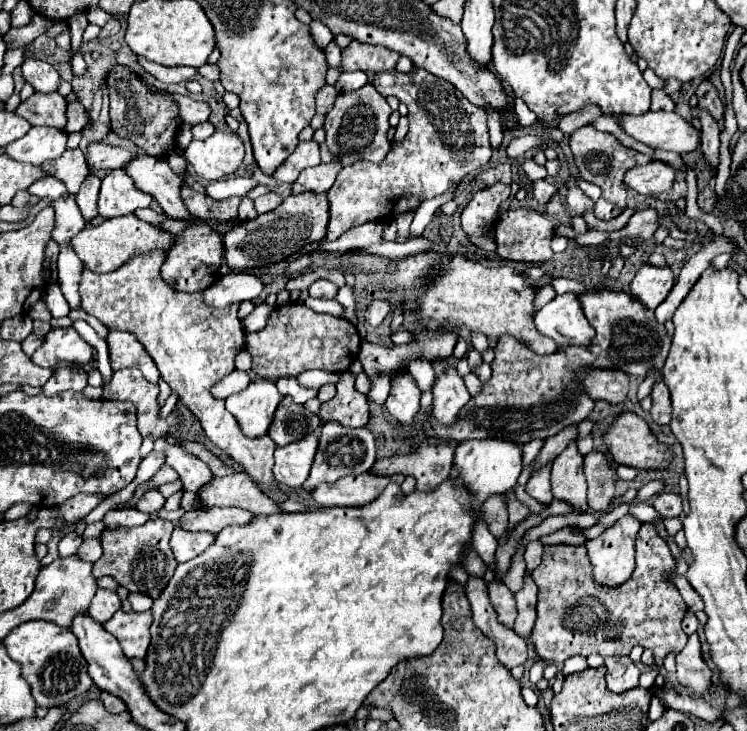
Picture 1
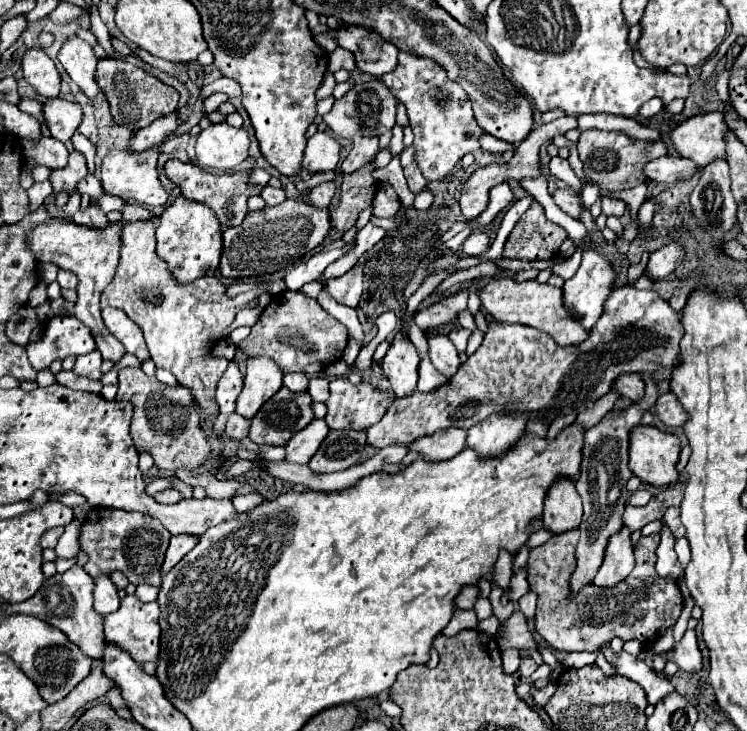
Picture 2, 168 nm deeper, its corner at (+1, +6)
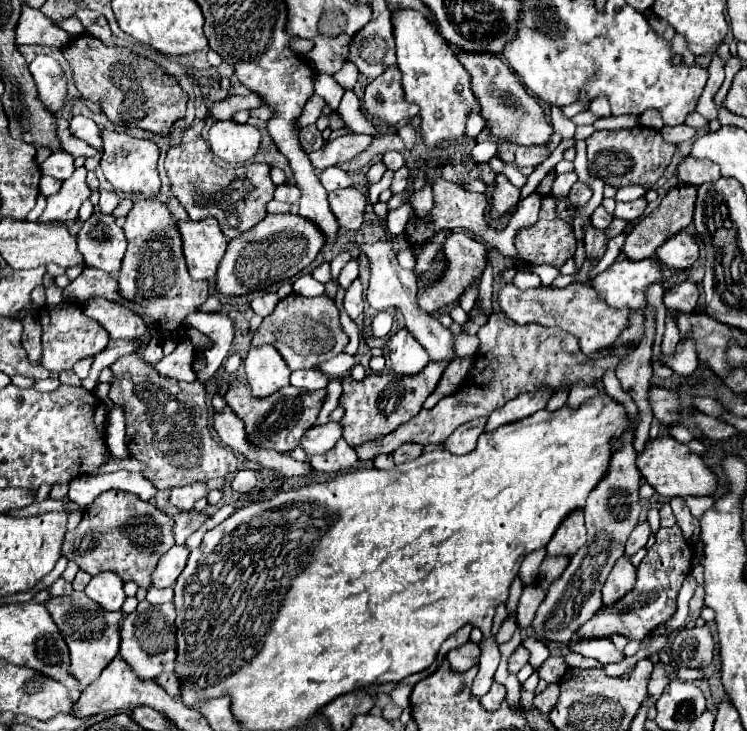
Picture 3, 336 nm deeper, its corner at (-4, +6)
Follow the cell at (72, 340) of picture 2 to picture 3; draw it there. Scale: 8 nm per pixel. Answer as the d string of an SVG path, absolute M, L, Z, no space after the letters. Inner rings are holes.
M76 302L42 306L38 314L40 314L40 324L42 324L42 360L40 364L52 374L70 370L82 358L96 356L100 350L106 348L110 340L106 330L102 330L102 326L98 326L98 322L94 322L92 318L86 318L82 306L78 306Z

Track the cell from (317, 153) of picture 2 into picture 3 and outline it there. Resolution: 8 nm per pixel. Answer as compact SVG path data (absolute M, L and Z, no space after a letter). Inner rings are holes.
M346 132L334 140L328 140L320 150L312 152L310 162L314 168L326 170L328 166L336 166L336 164L344 164L352 160L356 154L366 150L370 142L372 142L372 136L368 134Z

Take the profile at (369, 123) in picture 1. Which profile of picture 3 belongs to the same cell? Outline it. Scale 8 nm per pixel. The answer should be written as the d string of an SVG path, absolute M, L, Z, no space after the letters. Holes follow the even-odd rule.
M388 68L366 86L362 106L370 122L384 126L394 126L400 120L418 114L418 106L404 100L398 68Z

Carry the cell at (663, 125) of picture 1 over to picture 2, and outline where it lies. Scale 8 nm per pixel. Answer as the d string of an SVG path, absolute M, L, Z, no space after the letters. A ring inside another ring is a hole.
M709 112L679 122L669 132L669 138L681 156L693 158L701 168L705 168L719 158L727 160L725 138L729 130L731 128L723 120L721 112Z

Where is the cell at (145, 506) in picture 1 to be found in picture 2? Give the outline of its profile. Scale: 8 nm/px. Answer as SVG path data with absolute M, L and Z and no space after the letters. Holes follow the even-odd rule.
M171 488L171 490L163 490L163 492L157 492L155 498L157 498L157 502L161 502L161 504L177 504L179 500L183 500L181 492L177 492L175 488Z

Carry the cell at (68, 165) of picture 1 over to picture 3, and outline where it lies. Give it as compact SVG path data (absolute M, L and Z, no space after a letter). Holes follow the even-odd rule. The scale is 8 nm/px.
M80 166L74 174L62 182L62 188L48 196L48 204L40 216L40 222L70 222L78 216L84 200L90 198L90 188L86 184L86 168Z

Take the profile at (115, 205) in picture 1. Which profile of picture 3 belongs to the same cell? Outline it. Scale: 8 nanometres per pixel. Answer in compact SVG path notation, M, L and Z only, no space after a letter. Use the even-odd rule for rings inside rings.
M100 128L102 140L104 140L104 156L102 156L102 170L106 180L122 192L128 194L144 194L144 198L156 198L160 194L160 176L156 170L158 158L160 158L160 148L150 142L150 140L140 140L132 138L128 134L112 132L106 128Z

